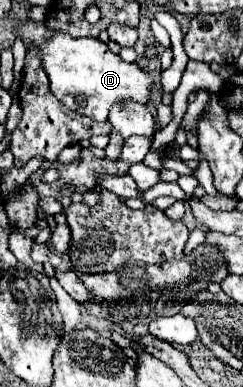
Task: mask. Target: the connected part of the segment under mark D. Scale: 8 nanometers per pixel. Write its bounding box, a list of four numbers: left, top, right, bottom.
[17,22,153,122]

